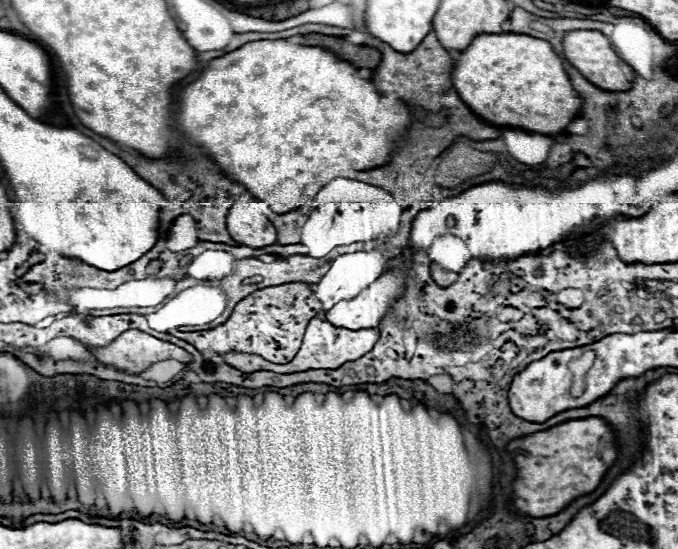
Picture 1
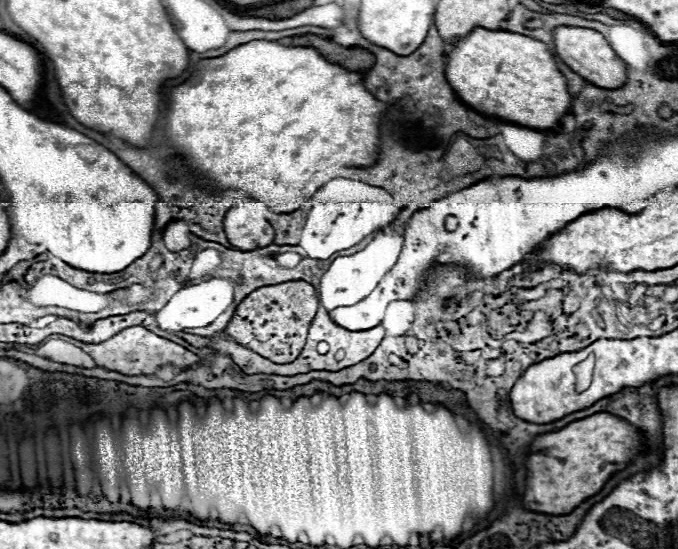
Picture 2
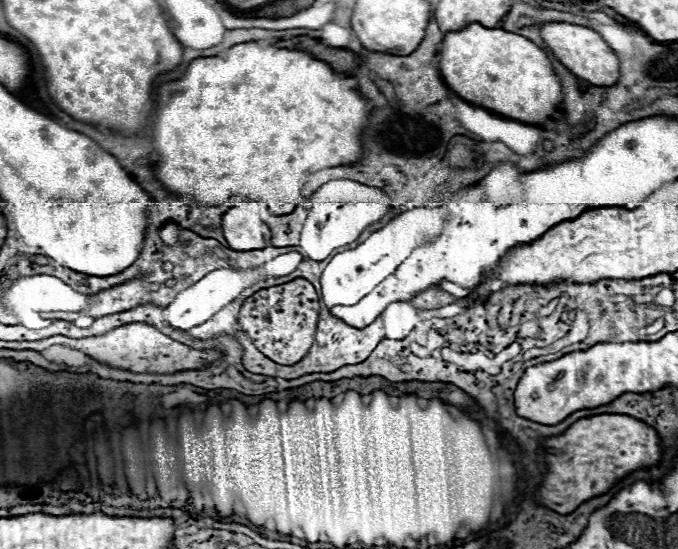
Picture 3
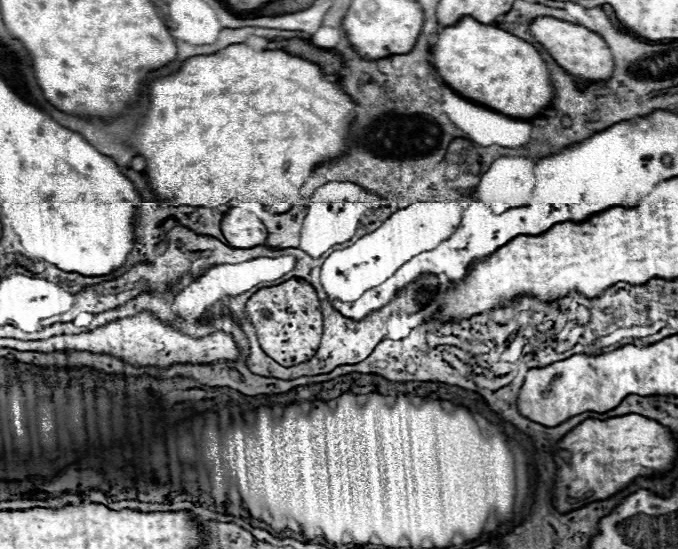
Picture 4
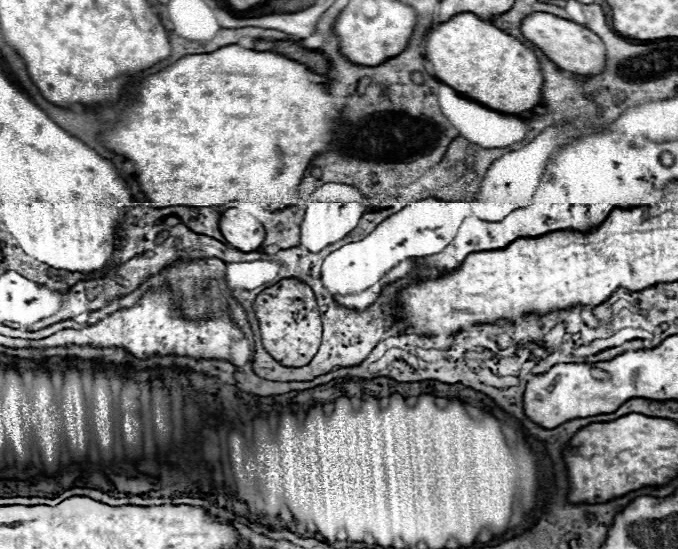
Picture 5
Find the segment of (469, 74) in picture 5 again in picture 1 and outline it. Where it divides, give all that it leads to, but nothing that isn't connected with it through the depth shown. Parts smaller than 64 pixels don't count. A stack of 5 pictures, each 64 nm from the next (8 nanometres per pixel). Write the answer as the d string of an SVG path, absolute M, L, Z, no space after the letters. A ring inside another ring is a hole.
M508 32L476 36L472 44L456 56L456 72L452 72L452 82L472 112L476 112L484 122L492 126L508 126L544 136L560 136L568 124L580 116L582 110L582 96L572 88L572 82L552 44L526 34Z

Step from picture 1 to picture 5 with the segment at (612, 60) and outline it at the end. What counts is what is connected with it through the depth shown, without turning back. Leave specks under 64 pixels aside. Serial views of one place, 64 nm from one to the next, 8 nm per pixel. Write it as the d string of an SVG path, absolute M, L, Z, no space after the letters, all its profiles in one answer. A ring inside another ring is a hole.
M536 12L536 14L530 14L524 18L522 34L526 40L534 42L562 70L582 74L582 76L596 76L606 70L606 48L604 48L602 40L592 30L588 30L576 22L558 18L554 14Z

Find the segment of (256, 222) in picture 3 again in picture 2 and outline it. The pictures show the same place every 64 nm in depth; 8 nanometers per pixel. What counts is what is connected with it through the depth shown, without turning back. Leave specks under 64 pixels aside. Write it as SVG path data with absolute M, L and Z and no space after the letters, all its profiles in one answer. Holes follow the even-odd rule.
M250 200L234 204L226 212L224 230L230 244L240 250L256 250L274 242L272 226Z

